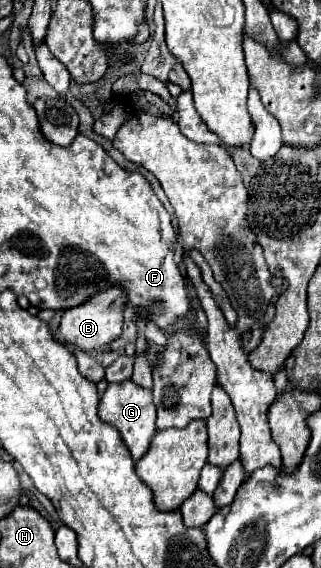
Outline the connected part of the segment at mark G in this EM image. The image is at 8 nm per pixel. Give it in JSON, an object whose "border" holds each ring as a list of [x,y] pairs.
{"border":[[[124,381],[124,383],[110,383],[106,393],[100,399],[100,407],[98,407],[98,417],[116,427],[122,441],[126,443],[126,447],[132,453],[132,459],[138,461],[142,455],[146,455],[150,441],[156,433],[156,407],[152,403],[152,393],[134,385],[132,381]]]}

